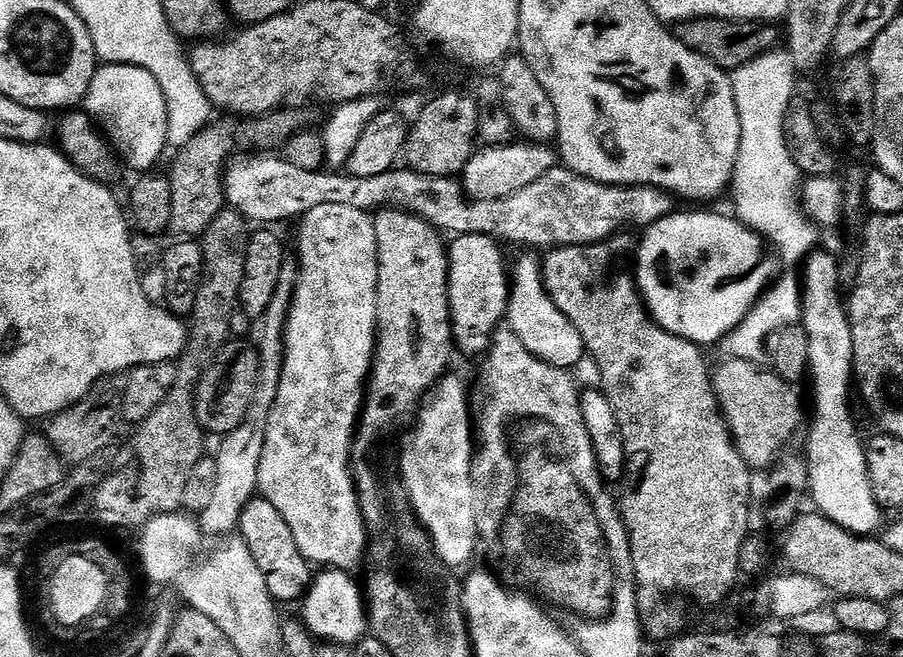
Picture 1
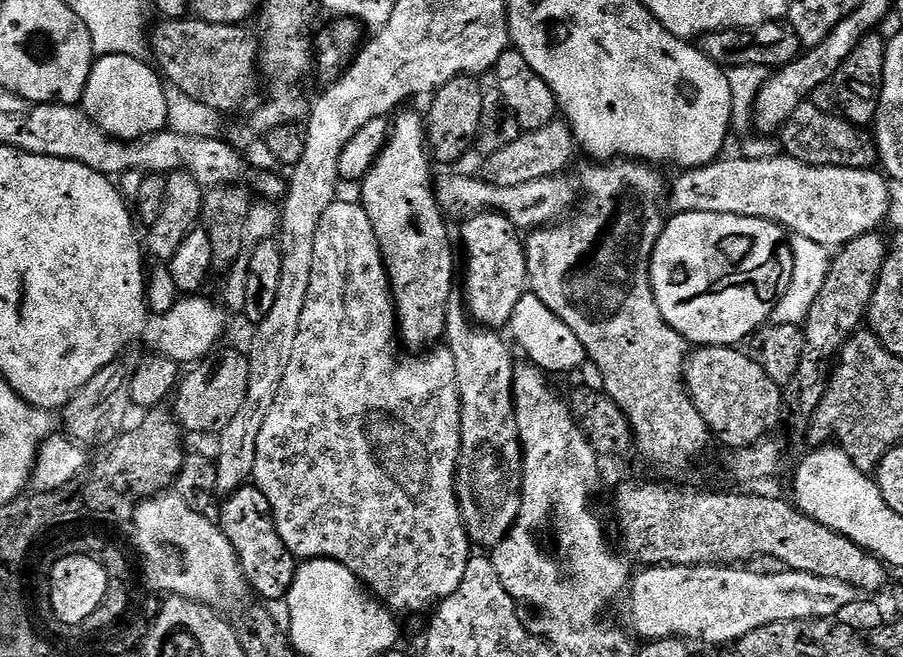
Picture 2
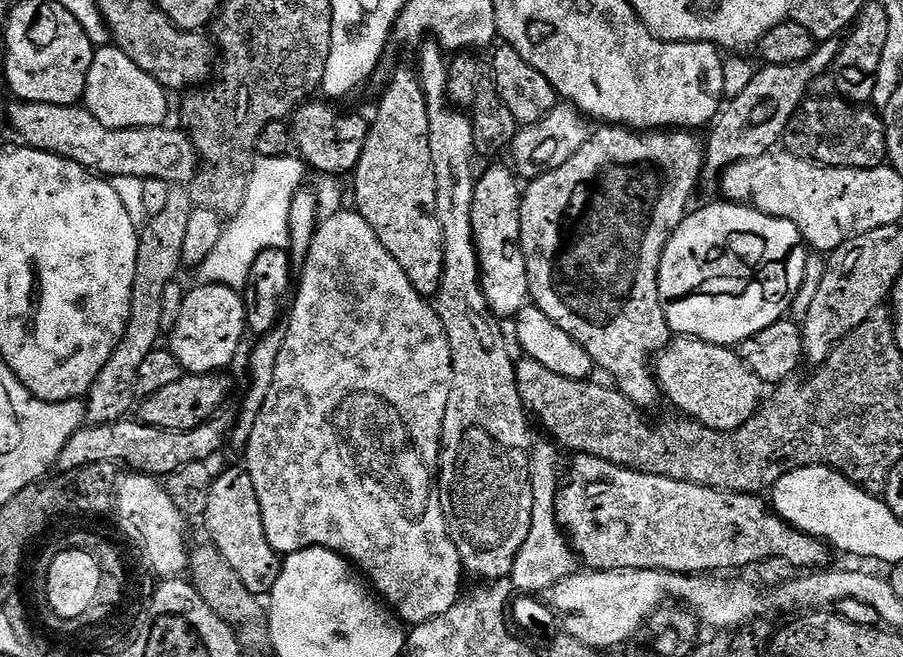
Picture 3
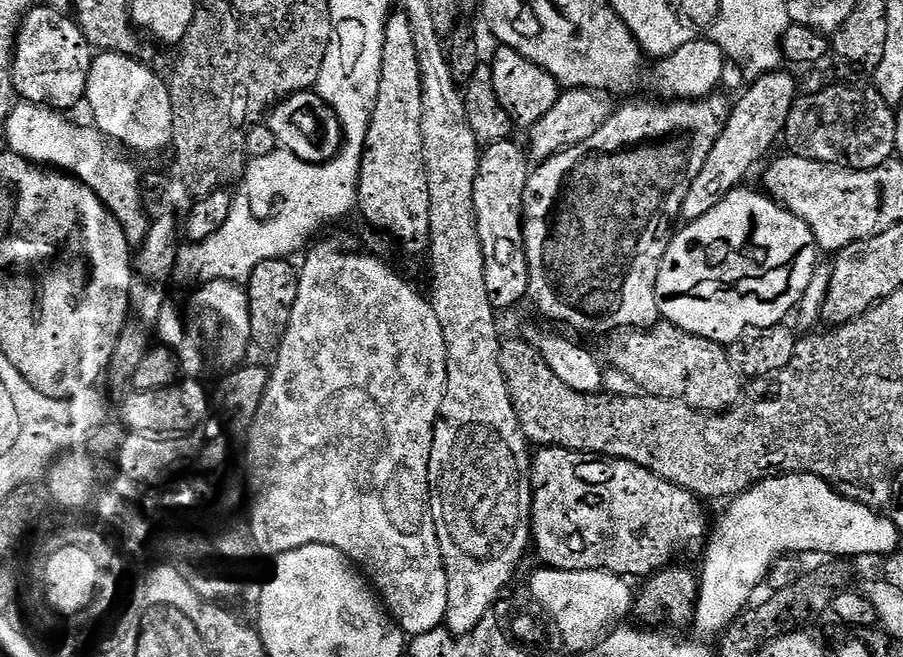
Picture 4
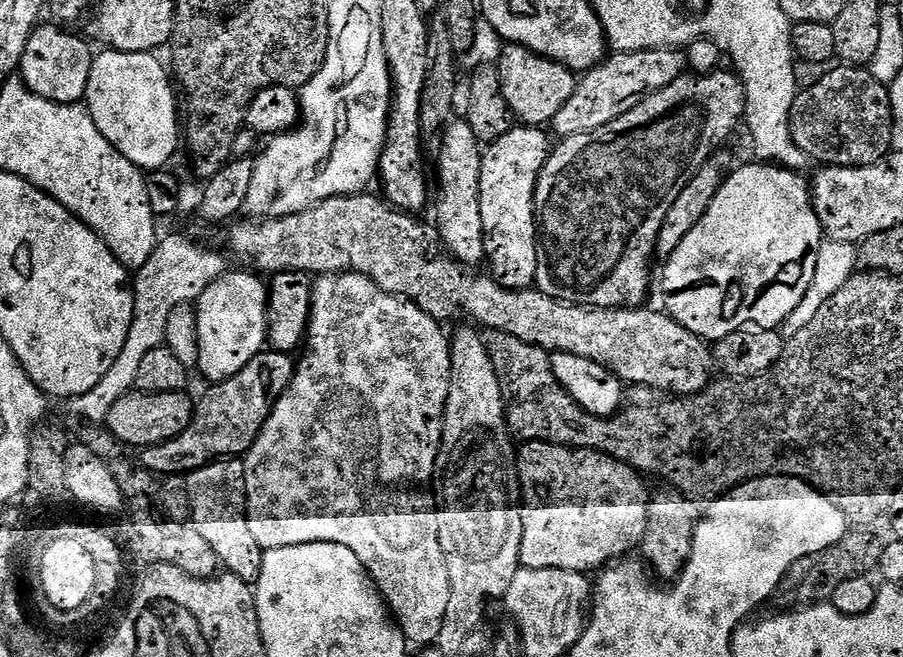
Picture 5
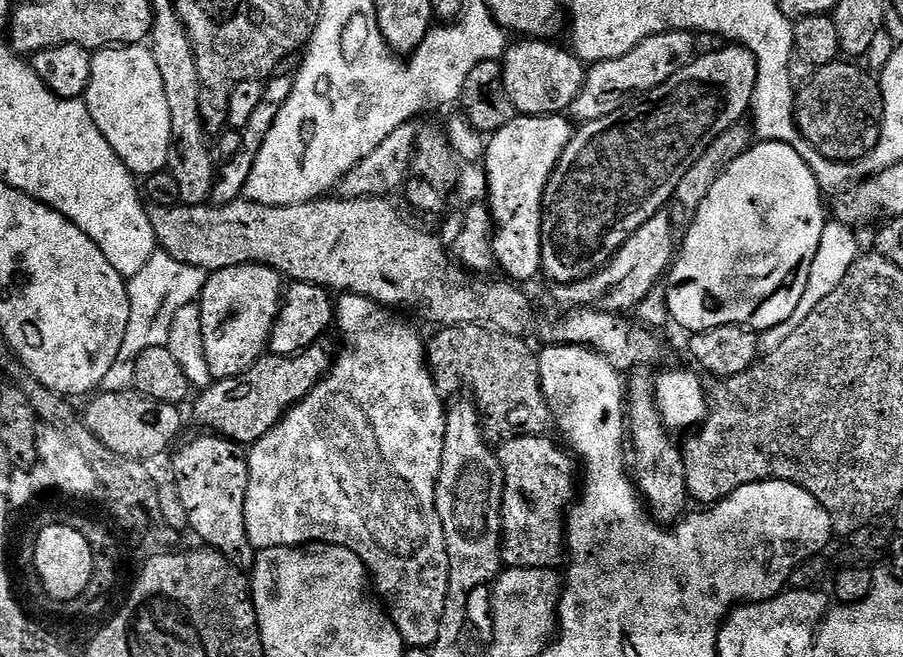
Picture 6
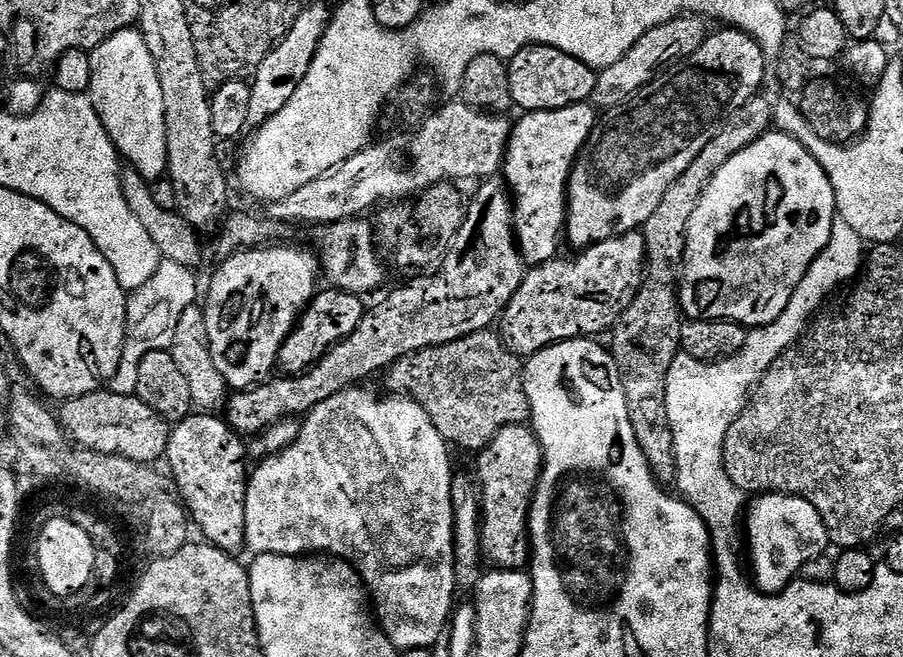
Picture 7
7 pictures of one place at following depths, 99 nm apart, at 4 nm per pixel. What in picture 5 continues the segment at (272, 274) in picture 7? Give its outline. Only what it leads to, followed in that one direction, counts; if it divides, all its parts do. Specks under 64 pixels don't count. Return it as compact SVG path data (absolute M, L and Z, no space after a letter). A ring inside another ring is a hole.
M225 271L194 304L198 318L198 372L212 384L220 384L226 378L238 374L238 370L242 370L242 366L246 366L250 358L266 348L268 291L265 281L259 275L248 272Z

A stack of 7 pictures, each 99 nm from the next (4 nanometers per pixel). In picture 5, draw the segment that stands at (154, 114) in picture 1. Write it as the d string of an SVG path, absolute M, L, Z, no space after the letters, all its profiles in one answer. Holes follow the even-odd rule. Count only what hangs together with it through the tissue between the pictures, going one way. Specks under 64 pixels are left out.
M104 50L92 61L86 107L94 118L94 126L102 130L126 159L141 170L164 170L169 167L176 147L182 144L182 124L178 119L178 96L167 67L160 65L159 55L151 52L113 52Z

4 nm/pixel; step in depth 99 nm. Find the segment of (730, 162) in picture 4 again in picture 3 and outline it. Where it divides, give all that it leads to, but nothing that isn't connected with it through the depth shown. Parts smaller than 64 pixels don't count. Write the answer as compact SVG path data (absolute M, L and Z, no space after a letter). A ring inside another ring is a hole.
M839 39L825 40L817 47L806 62L794 62L786 66L768 64L761 67L750 78L750 86L742 94L731 97L720 115L712 121L704 144L703 183L715 185L724 171L743 160L753 160L762 154L773 151L783 141L790 118L800 109L801 104L809 99L808 87L831 69L836 55L840 53Z

